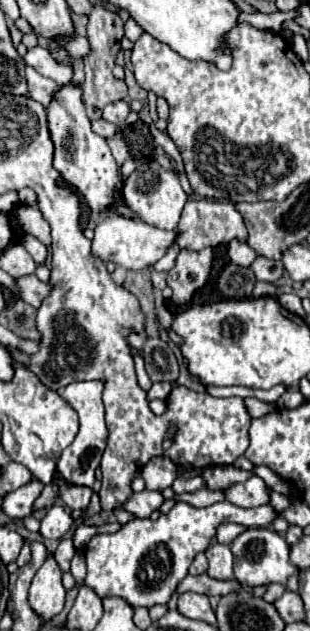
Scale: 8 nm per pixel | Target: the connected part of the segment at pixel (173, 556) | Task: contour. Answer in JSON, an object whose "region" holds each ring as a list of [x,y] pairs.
{"region":[[[229,501],[213,503],[209,507],[193,507],[189,503],[175,503],[173,513],[161,515],[157,521],[135,519],[123,525],[117,533],[95,535],[85,549],[87,577],[85,585],[91,587],[99,597],[125,597],[129,605],[153,607],[165,605],[175,593],[181,577],[197,553],[205,551],[215,537],[215,529],[221,523],[241,523],[245,527],[269,527],[277,517],[271,505],[243,509]]]}

